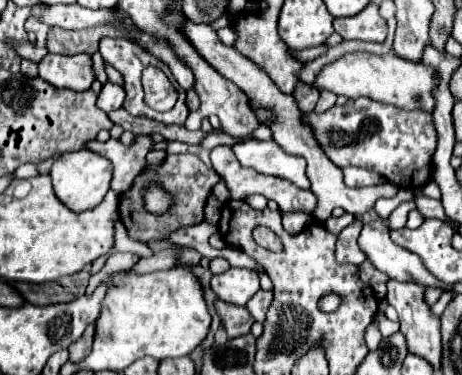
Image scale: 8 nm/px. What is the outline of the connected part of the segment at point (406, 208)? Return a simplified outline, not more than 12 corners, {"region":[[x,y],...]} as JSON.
{"region":[[414,200],[400,204],[388,218],[390,230],[402,228]]}

